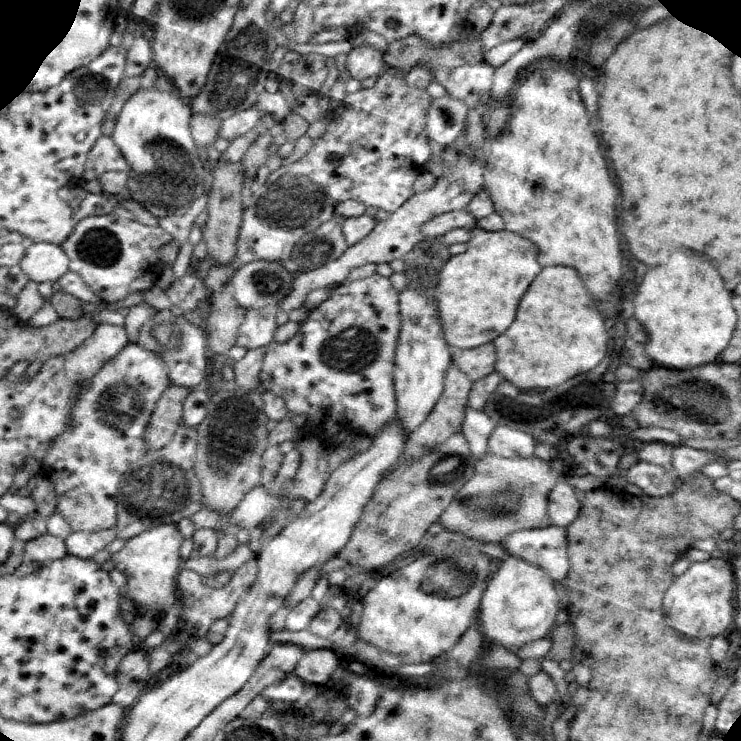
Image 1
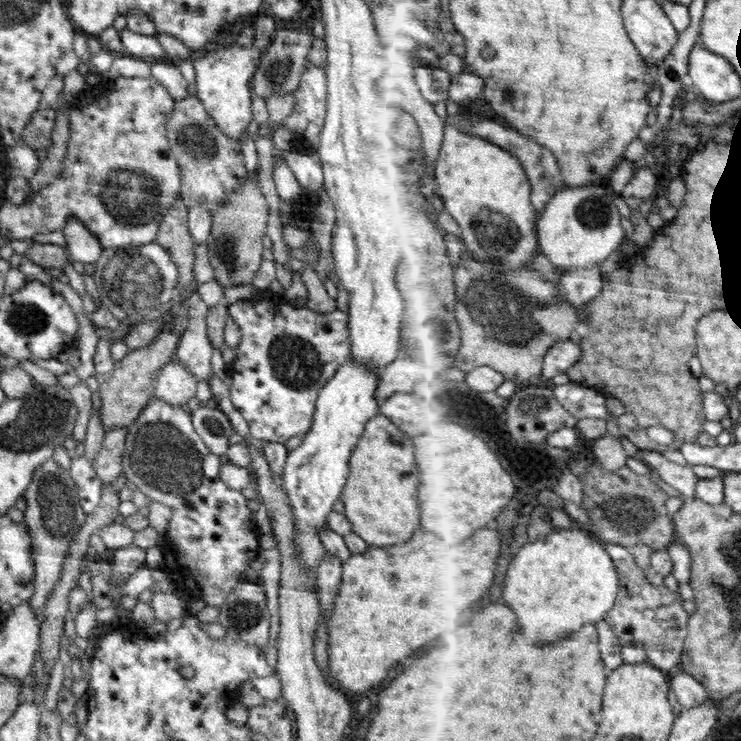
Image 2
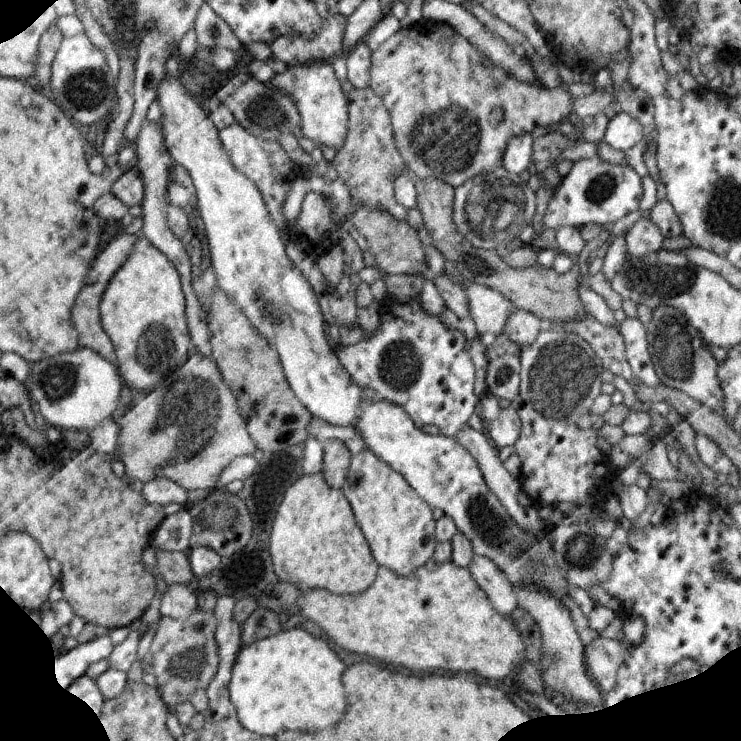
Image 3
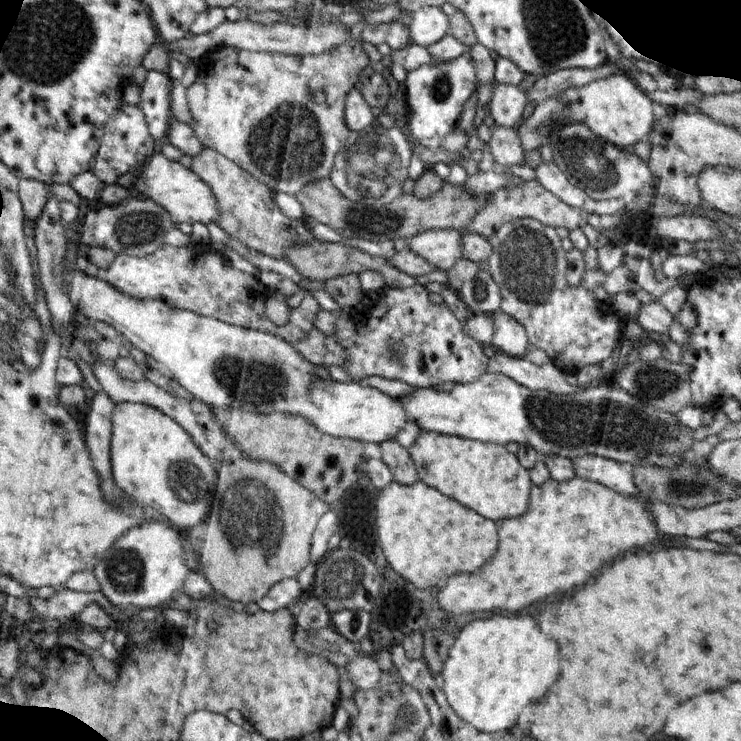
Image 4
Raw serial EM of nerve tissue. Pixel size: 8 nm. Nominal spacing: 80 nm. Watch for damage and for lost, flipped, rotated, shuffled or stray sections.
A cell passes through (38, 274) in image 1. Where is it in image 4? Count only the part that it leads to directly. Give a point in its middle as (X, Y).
(429, 24)

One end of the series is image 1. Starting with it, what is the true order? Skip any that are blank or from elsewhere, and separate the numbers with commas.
1, 2, 3, 4

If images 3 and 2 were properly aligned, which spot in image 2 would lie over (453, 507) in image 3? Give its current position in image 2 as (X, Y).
(324, 512)

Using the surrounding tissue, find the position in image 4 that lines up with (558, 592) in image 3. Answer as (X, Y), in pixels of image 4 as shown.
(654, 434)

